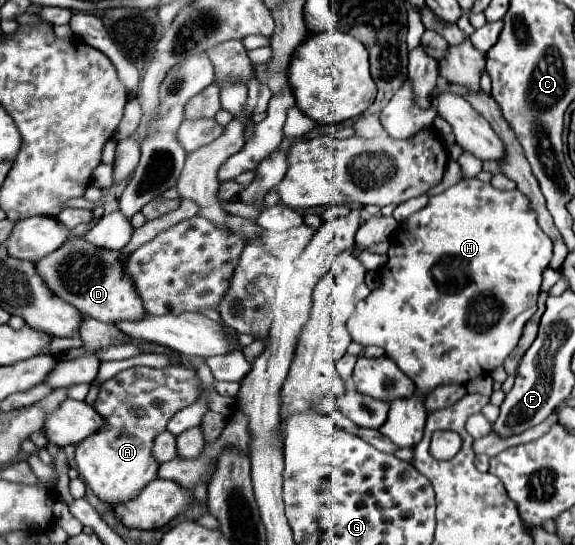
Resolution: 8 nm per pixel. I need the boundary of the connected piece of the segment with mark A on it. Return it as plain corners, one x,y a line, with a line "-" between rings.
184,366
130,368
100,386
94,408
104,418
104,428
82,440
76,448
76,468
80,478
98,500
116,508
136,498
142,488
156,478
158,462
152,458
152,444
166,430
168,420
182,408
198,400
202,382

